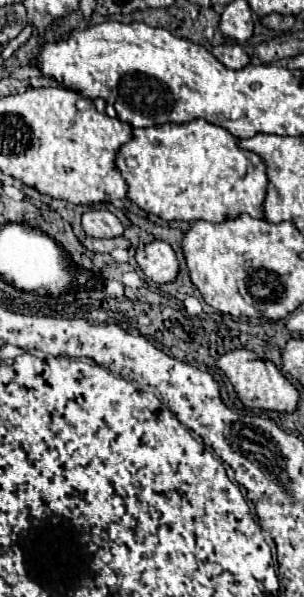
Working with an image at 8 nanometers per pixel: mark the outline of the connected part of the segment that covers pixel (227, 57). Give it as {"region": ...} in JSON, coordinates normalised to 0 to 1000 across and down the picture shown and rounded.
{"region":[[[734,74],[701,80],[701,94],[760,117],[793,117],[799,111],[826,107],[826,94],[786,74]]]}

